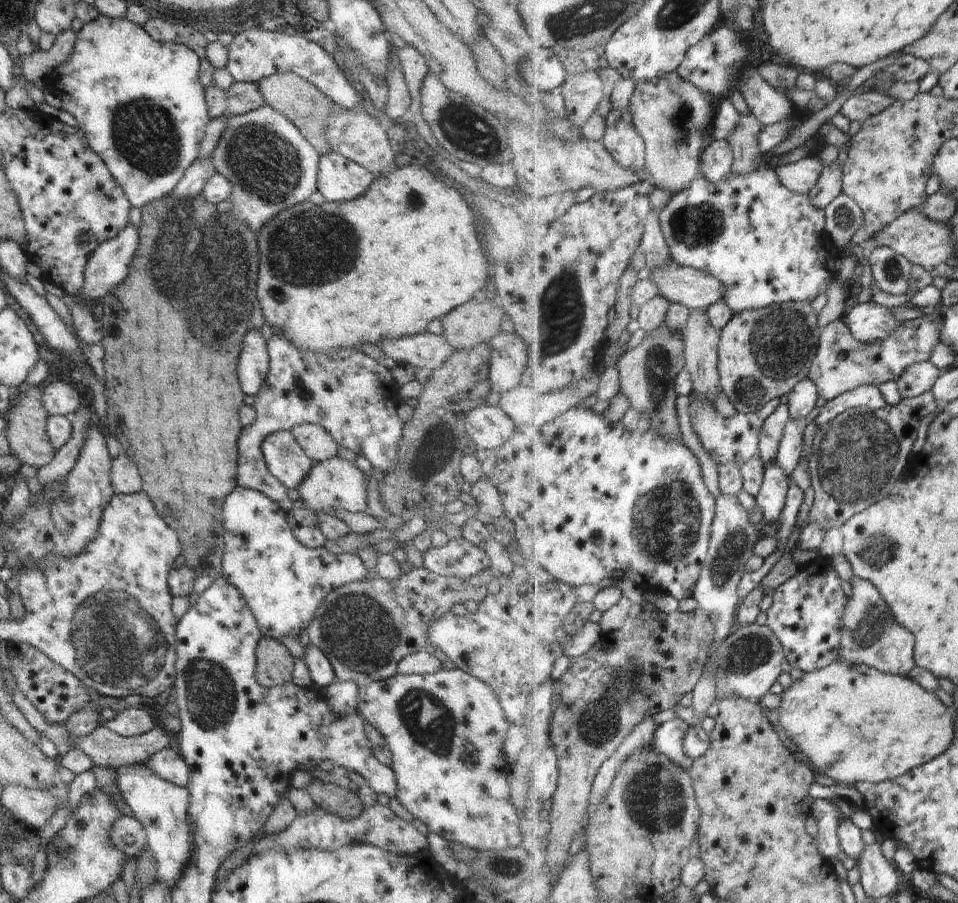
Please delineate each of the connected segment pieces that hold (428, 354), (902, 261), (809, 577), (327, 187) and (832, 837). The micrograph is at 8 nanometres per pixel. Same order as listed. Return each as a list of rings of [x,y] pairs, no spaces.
[[[427,331],[402,338],[388,336],[377,345],[388,358],[398,362],[398,365],[412,364],[416,368],[429,370],[440,368],[454,352],[444,336],[436,336]]]
[[[877,246],[870,256],[874,283],[890,294],[898,296],[912,296],[912,268],[906,256],[898,254],[892,246]]]
[[[822,558],[815,563],[801,567],[796,575],[774,591],[774,604],[767,611],[767,625],[776,631],[778,638],[784,644],[787,660],[792,667],[801,668],[809,672],[826,668],[830,664],[840,661],[840,650],[842,650],[842,630],[846,626],[846,606],[848,606],[848,596],[844,592],[843,578],[832,566],[830,558]]]
[[[323,154],[319,160],[317,190],[324,196],[325,202],[348,202],[362,196],[375,177],[341,154]]]
[[[816,798],[814,806],[812,806],[811,817],[815,818],[818,824],[818,833],[816,833],[815,839],[818,846],[820,846],[820,852],[827,859],[833,860],[843,851],[838,828],[840,817],[844,816],[836,802]]]

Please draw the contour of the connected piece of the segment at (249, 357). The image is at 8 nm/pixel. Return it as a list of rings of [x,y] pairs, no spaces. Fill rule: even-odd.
[[[250,329],[243,338],[238,359],[237,380],[244,394],[255,397],[266,382],[269,356],[261,330]]]

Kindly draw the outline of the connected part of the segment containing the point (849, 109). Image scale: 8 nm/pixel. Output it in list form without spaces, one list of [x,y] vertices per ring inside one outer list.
[[[880,90],[872,92],[856,93],[842,106],[841,112],[850,119],[860,123],[866,122],[872,116],[876,116],[896,104],[899,99],[890,96]]]

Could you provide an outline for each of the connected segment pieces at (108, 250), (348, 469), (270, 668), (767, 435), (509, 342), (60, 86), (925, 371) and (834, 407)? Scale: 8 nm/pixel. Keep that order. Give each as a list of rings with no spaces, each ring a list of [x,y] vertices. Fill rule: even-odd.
[[[130,222],[114,238],[102,242],[86,263],[82,296],[102,302],[112,288],[122,284],[138,243],[138,232]]]
[[[336,455],[328,460],[315,463],[296,490],[300,500],[303,500],[304,506],[314,513],[337,510],[347,510],[351,513],[370,513],[367,504],[369,479],[370,477],[352,462]]]
[[[262,637],[257,642],[255,657],[257,664],[254,678],[260,686],[274,688],[293,682],[294,657],[279,640]]]
[[[787,403],[780,405],[766,421],[760,440],[762,460],[764,460],[766,469],[772,462],[776,462],[776,456],[778,456],[778,450],[780,450],[780,444],[782,444],[782,438],[784,438],[784,432],[791,417],[790,405]]]
[[[505,327],[503,331],[495,336],[492,340],[489,340],[489,345],[492,347],[490,360],[489,360],[489,382],[490,390],[492,392],[508,392],[516,386],[520,386],[522,383],[522,374],[528,366],[529,358],[526,354],[525,342],[520,338],[520,335],[514,331],[513,328]]]
[[[99,14],[96,20],[84,24],[76,33],[74,50],[66,58],[66,62],[52,70],[52,72],[56,71],[56,74],[52,76],[52,82],[47,86],[48,89],[54,93],[54,96],[60,98],[61,110],[76,118],[78,128],[85,134],[88,146],[92,148],[92,152],[96,152],[102,158],[108,172],[120,185],[131,206],[140,209],[144,204],[169,195],[180,182],[186,169],[200,156],[202,140],[206,136],[206,129],[211,118],[208,114],[208,106],[206,106],[205,87],[199,80],[199,64],[198,55],[187,46],[176,44],[176,42],[156,42],[139,24],[130,22],[126,18],[108,18],[108,16]]]
[[[931,361],[920,362],[910,366],[904,376],[898,380],[903,398],[919,397],[926,391],[932,390],[939,378],[939,368]]]
[[[862,385],[835,398],[834,401],[827,402],[815,419],[816,426],[819,429],[820,426],[830,424],[848,410],[856,408],[880,410],[880,408],[886,408],[888,404],[889,402],[879,386]]]

